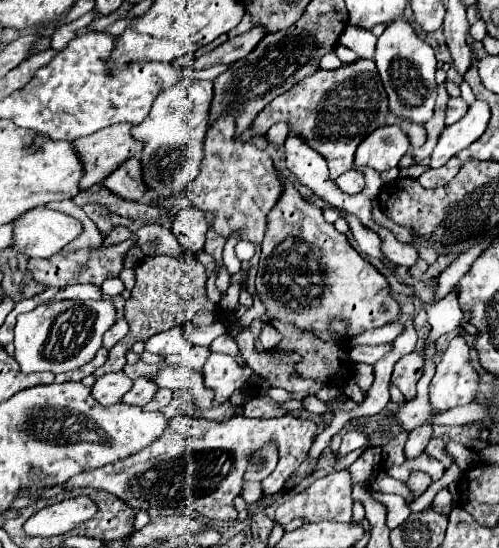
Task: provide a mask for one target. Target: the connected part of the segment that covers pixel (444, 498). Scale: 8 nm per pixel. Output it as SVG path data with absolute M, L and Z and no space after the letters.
M443 488L443 490L435 496L435 500L433 500L433 508L435 508L437 512L443 512L443 506L447 506L447 512L445 512L445 514L449 514L449 512L451 512L451 496L449 496L447 488Z

